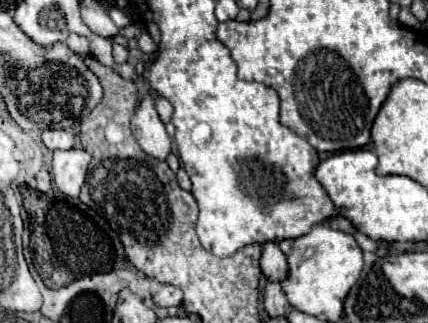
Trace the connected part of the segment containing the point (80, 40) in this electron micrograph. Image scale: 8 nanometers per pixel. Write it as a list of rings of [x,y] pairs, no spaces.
[[[71,34],[71,36],[67,38],[67,46],[69,46],[75,54],[79,54],[81,58],[91,56],[91,46],[89,46],[89,40],[87,40],[87,38],[83,38],[83,36]]]

